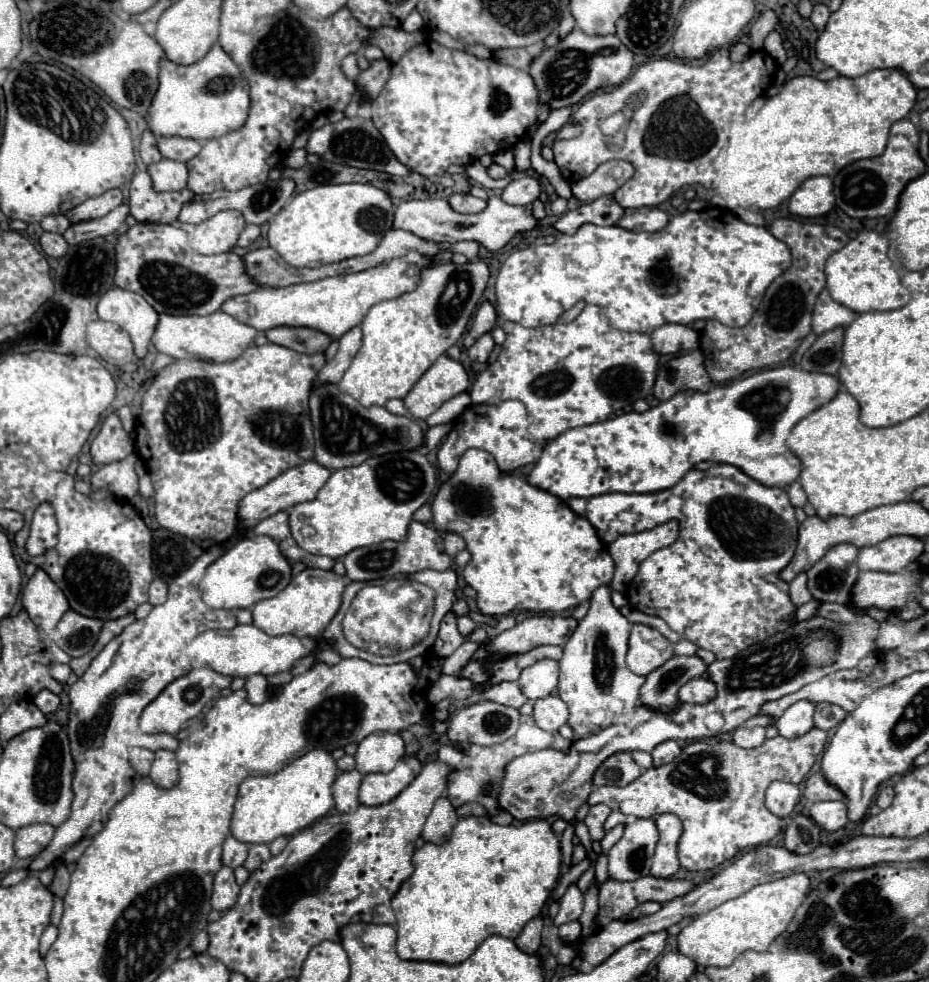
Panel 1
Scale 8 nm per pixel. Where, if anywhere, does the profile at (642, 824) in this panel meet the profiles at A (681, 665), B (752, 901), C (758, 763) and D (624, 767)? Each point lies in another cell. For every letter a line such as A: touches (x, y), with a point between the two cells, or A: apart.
A: apart
B: apart
C: touches (642, 817)
D: apart

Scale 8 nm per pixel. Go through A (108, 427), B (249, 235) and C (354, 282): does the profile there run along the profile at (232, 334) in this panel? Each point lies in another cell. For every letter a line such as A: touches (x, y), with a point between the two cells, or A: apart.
A: apart
B: apart
C: touches (237, 319)

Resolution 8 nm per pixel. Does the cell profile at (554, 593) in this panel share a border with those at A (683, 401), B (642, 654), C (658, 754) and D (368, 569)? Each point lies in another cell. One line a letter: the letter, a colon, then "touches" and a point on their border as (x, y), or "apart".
A: touches (543, 489)
B: apart
C: apart
D: touches (436, 528)

